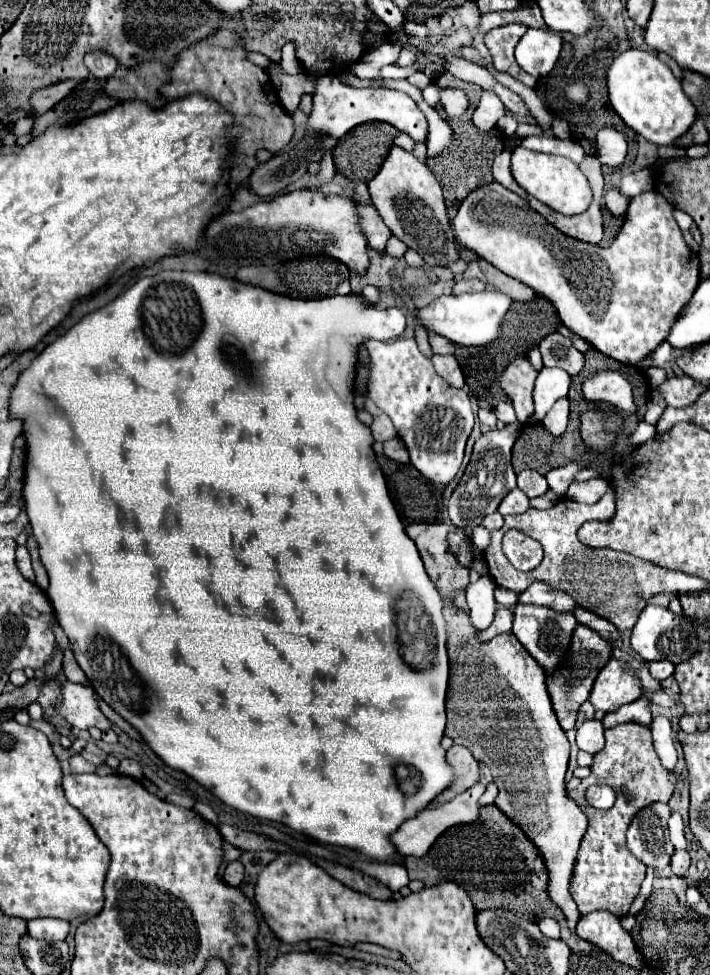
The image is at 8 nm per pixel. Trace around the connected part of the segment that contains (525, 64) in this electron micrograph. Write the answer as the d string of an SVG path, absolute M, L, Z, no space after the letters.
M529 29L515 49L515 59L535 79L545 77L557 63L563 39L553 29Z

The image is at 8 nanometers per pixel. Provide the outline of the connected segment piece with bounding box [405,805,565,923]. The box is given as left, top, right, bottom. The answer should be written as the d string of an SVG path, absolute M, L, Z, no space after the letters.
M497 805L481 807L481 815L471 825L459 825L445 831L425 857L405 857L409 879L419 879L425 887L441 883L457 883L463 887L473 905L481 909L507 909L521 919L533 923L551 917L565 919L563 911L549 899L549 871L545 869L541 851L525 837L525 833L507 819Z

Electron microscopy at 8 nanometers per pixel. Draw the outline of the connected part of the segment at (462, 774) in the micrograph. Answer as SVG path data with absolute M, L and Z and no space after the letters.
M453 745L449 751L447 751L447 761L455 767L455 773L457 773L457 779L455 783L445 791L441 793L429 807L439 807L447 801L451 801L455 795L467 791L467 787L475 785L479 781L479 761L471 755L471 751L467 747L461 747L461 745Z

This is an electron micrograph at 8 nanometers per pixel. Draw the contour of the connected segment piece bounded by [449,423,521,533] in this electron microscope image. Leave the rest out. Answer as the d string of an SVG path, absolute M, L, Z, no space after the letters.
M519 423L507 425L505 429L493 429L489 433L483 433L473 447L473 455L471 461L457 485L457 489L453 491L451 499L449 499L449 517L457 527L467 529L469 533L473 531L473 527L481 525L481 521L495 513L501 499L513 491L517 487L517 479L515 479L515 471L511 467L511 447L519 435Z

